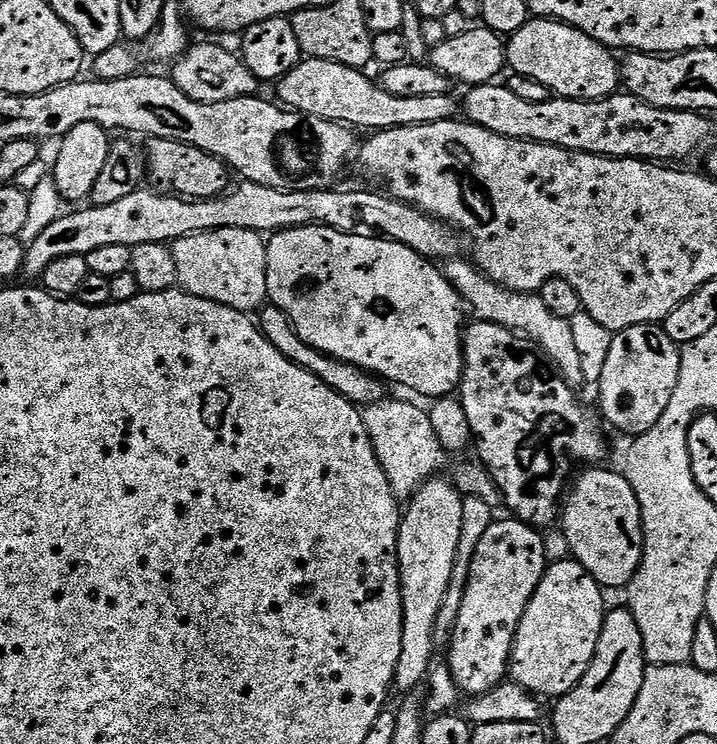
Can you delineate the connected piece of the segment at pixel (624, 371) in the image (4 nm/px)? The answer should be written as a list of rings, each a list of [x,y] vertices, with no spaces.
[[[639,324],[615,333],[606,359],[605,370],[598,383],[600,389],[600,408],[603,419],[608,420],[620,432],[629,432],[635,438],[649,432],[662,418],[670,398],[674,394],[674,386],[678,386],[680,377],[680,348],[666,334],[660,324]]]

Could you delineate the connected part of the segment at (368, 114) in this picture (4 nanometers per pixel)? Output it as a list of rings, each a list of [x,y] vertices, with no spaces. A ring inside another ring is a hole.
[[[301,59],[294,70],[275,81],[274,88],[283,107],[300,112],[303,116],[322,118],[330,122],[347,124],[353,129],[368,128],[372,132],[385,132],[387,128],[422,126],[430,122],[455,120],[458,116],[458,100],[452,94],[433,94],[427,98],[400,98],[386,90],[383,83],[368,77],[367,71],[351,68],[329,60]]]

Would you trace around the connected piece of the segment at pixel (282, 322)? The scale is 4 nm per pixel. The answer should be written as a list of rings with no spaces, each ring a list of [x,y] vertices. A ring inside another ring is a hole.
[[[265,306],[259,309],[258,323],[260,333],[271,342],[274,350],[278,350],[278,354],[286,354],[286,358],[290,358],[290,362],[302,366],[308,372],[313,372],[320,381],[333,388],[337,394],[349,400],[350,403],[357,406],[367,406],[377,404],[385,399],[385,385],[377,377],[369,374],[365,369],[356,368],[353,364],[347,364],[341,360],[335,360],[333,356],[328,356],[324,352],[310,347],[297,334],[296,328],[290,322],[290,318],[281,308]]]

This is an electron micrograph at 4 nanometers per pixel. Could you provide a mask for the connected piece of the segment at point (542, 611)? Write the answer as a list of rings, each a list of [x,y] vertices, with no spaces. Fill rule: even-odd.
[[[571,558],[549,563],[534,598],[516,631],[510,676],[527,692],[559,698],[576,687],[598,650],[606,607],[600,584]]]

